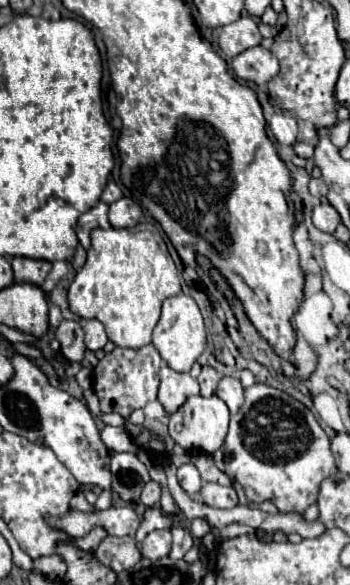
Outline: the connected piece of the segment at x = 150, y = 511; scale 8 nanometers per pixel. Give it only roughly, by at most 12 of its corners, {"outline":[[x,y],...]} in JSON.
{"outline":[[157,507],[143,513],[137,541],[155,529],[171,529],[173,517]]}

